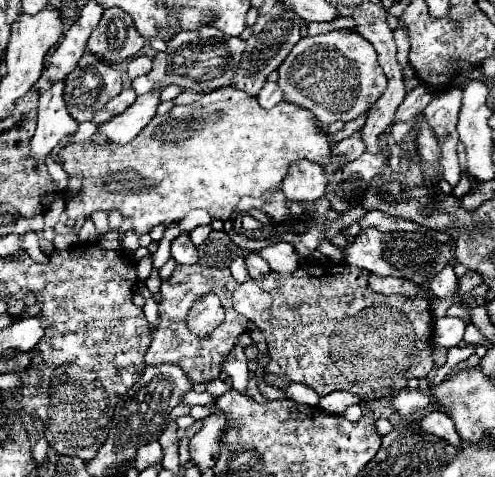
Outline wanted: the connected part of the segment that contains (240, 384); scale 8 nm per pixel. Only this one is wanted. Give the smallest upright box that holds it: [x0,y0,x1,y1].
[222,345,250,395]

